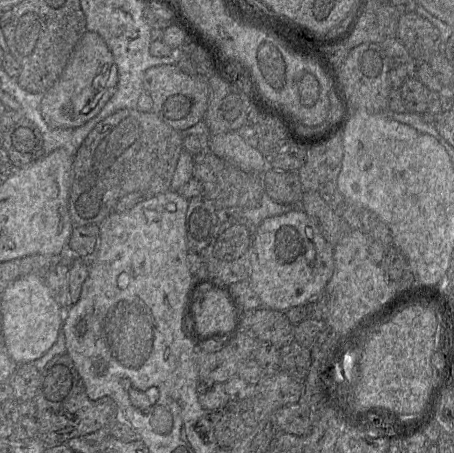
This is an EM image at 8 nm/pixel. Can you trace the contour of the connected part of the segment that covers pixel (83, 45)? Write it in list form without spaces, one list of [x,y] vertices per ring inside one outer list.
[[[86,31],[75,46],[61,76],[47,90],[40,103],[45,122],[52,129],[77,128],[97,116],[118,84],[117,66],[104,40],[93,31]]]

